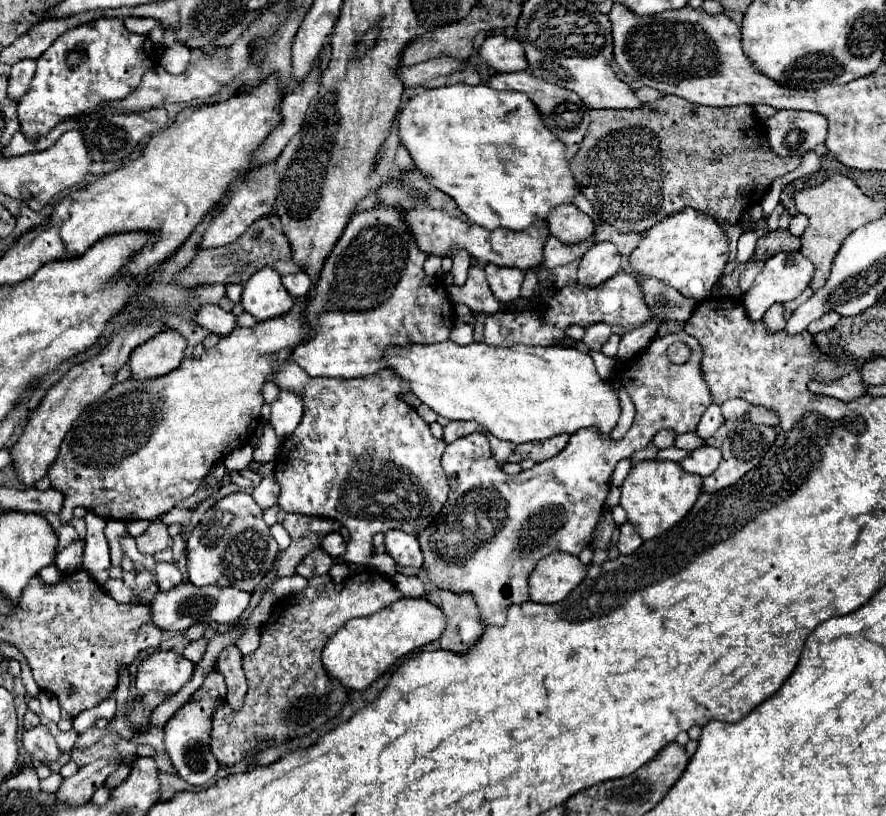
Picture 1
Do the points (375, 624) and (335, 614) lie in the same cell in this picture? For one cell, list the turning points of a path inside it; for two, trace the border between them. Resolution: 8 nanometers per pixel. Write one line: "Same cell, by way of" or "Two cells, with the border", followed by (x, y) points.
Two cells, with the border (324, 668), (322, 651), (331, 636), (334, 636), (349, 620), (371, 616), (371, 614), (383, 610), (383, 608), (390, 606), (393, 602), (403, 597)

